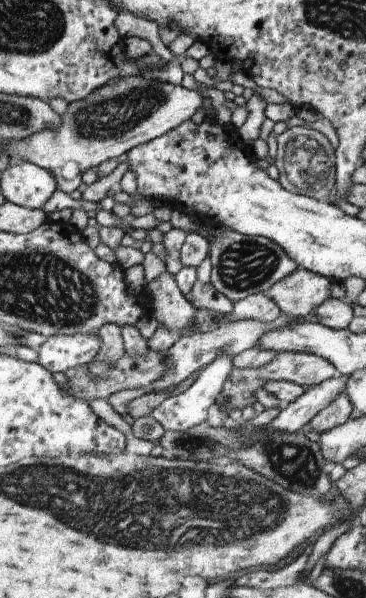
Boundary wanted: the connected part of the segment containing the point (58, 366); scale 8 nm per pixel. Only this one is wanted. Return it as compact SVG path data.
M75 334L52 335L40 346L39 363L51 373L64 373L68 368L77 369L90 363L103 347L99 335Z

